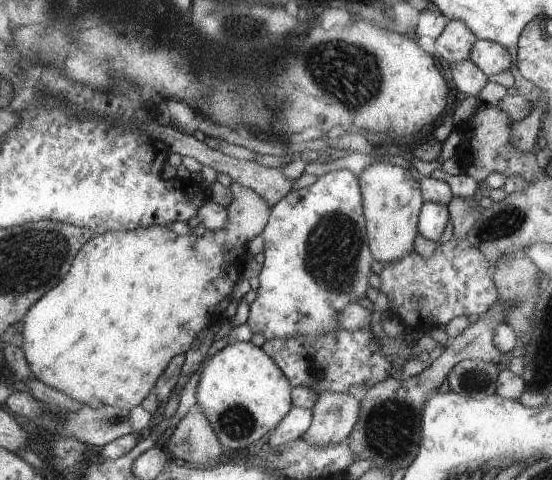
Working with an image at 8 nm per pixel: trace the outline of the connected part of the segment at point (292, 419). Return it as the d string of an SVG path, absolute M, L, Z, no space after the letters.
M293 407L280 424L273 429L265 441L270 447L278 447L285 444L288 440L300 438L312 425L312 412L301 407Z

